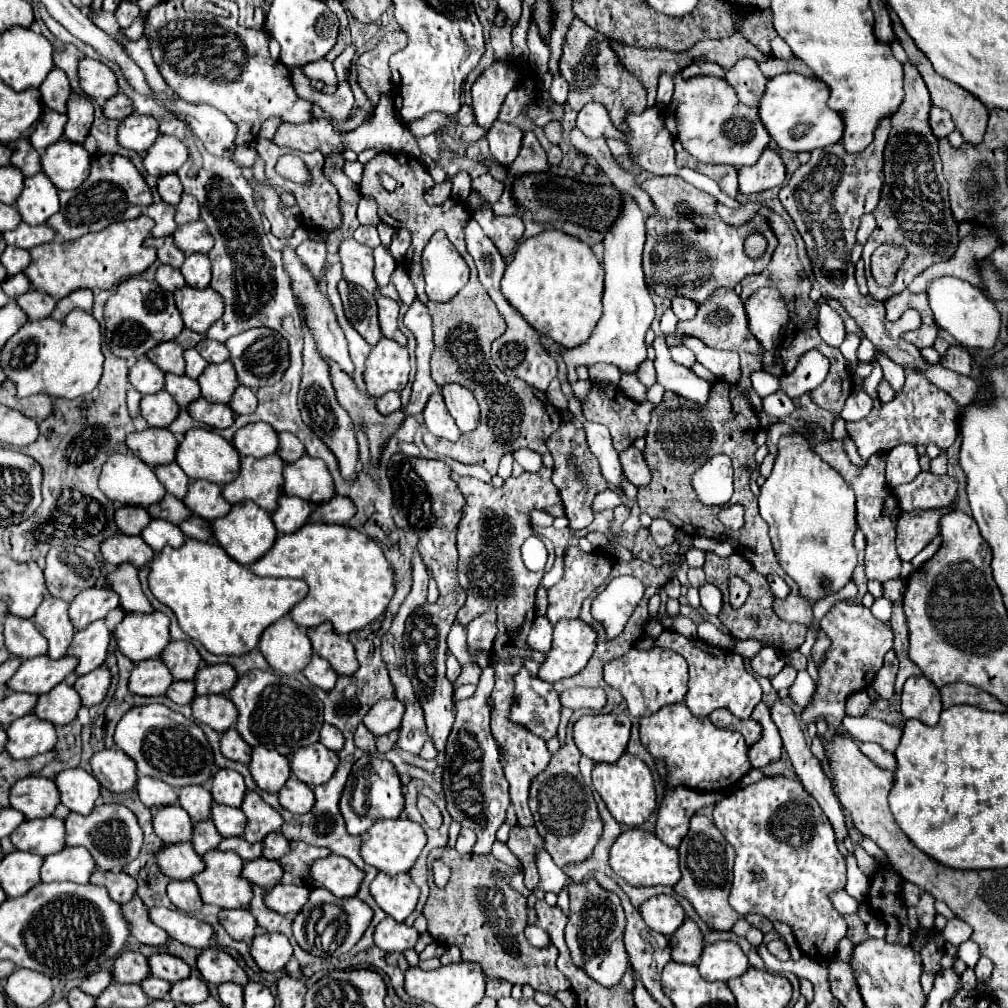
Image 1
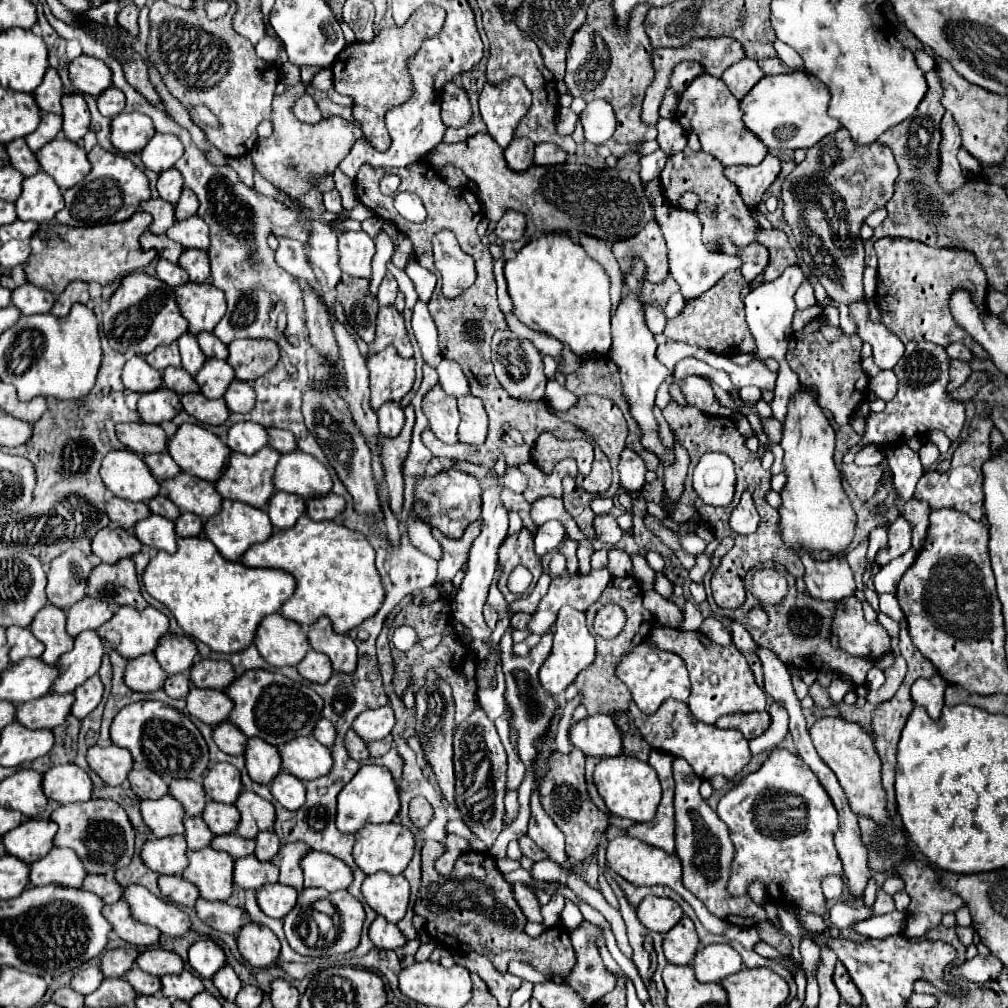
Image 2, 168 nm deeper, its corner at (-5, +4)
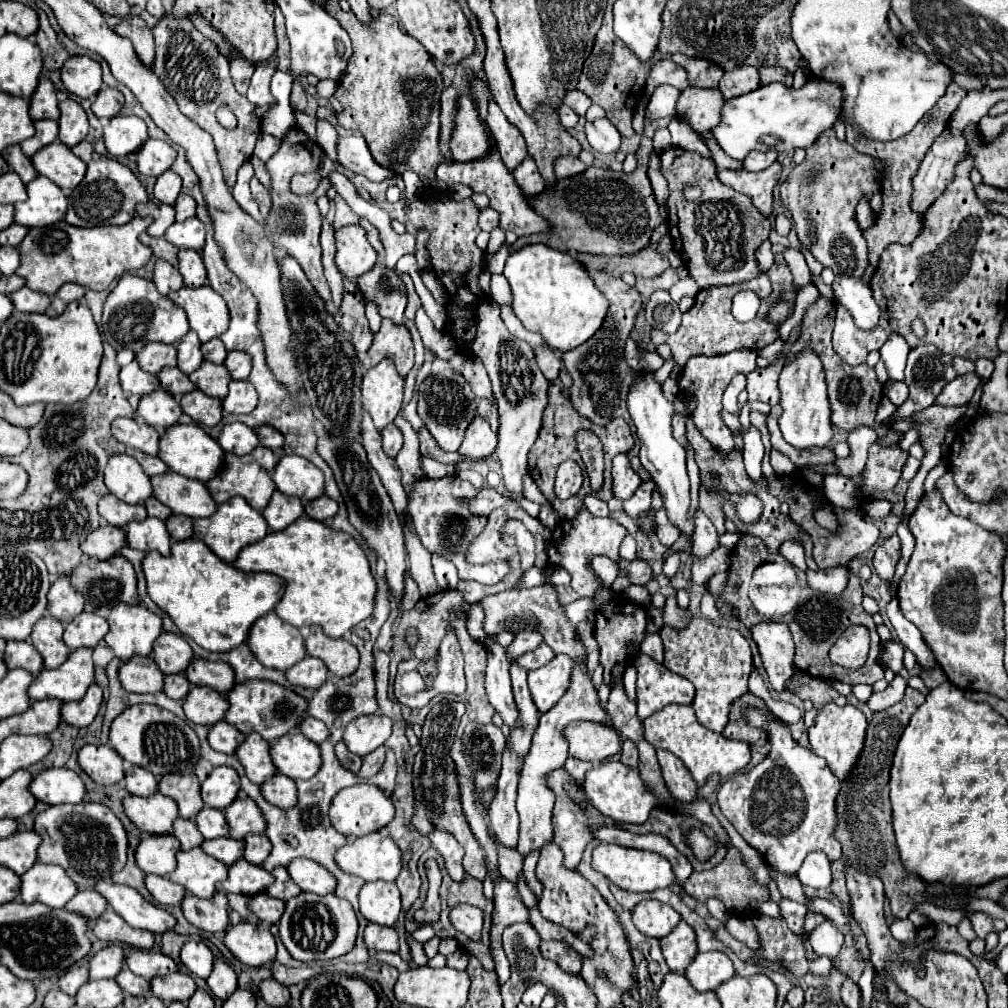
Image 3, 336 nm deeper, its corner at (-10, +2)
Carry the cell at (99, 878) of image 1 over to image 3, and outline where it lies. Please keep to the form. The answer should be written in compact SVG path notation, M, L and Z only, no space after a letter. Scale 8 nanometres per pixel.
M88 889L88 891L80 891L76 893L68 903L66 903L66 911L72 911L72 913L82 913L82 917L86 917L86 921L94 923L104 911L106 911L106 899Z

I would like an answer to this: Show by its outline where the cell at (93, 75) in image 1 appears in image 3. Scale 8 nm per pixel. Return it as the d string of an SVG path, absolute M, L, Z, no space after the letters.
M72 55L64 63L60 77L66 91L80 99L94 99L102 87L100 63L92 61L86 55Z

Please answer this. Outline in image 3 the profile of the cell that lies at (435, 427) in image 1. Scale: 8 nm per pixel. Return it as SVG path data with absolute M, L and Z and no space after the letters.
M450 367L436 375L426 377L418 389L418 415L424 421L426 429L432 433L432 437L436 439L438 447L442 447L444 451L458 451L470 421L474 421L476 417L476 411L478 403L470 383L464 379L460 371L454 371Z

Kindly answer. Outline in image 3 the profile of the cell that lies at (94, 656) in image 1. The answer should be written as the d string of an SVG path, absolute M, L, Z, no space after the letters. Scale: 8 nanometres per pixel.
M92 649L74 651L60 667L42 669L30 683L30 701L60 699L80 701L86 689L94 683Z

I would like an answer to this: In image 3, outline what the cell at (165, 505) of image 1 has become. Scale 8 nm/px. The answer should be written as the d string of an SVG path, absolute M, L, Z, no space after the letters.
M154 497L146 499L146 501L144 501L144 507L146 507L146 511L148 511L150 517L158 517L158 519L162 519L162 521L166 521L166 519L172 515L172 511L170 511L166 505L162 505L158 499L154 499Z

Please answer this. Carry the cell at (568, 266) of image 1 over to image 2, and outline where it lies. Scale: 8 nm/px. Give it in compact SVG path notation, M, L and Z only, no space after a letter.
M553 231L531 239L515 259L507 259L505 279L515 305L513 313L523 325L557 337L579 357L605 355L609 351L609 275L567 233Z

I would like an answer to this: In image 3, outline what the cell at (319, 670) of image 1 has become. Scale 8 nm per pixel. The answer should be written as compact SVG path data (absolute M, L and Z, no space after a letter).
M304 657L302 661L286 669L286 679L292 685L308 687L308 689L318 689L326 681L326 675L328 675L326 665L316 657Z

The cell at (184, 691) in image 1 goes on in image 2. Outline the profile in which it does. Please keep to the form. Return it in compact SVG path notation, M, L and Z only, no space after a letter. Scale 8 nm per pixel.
M179 673L179 675L171 675L167 677L165 681L165 693L173 699L183 699L187 697L189 689L191 689L191 683L189 683L189 673Z

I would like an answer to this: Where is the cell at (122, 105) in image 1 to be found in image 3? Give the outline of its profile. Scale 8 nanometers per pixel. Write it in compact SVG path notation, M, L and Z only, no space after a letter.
M100 89L94 103L92 103L92 113L98 117L98 119L110 119L114 115L120 113L124 105L124 95L118 91L118 89Z

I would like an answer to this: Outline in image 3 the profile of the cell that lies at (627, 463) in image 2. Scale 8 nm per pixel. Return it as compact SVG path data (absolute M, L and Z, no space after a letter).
M616 455L612 459L612 493L616 495L616 499L630 499L640 483L642 479L632 471L628 457Z

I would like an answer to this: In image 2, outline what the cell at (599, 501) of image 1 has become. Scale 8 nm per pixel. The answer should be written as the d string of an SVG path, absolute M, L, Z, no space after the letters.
M595 497L591 501L591 509L595 511L595 515L603 515L603 513L609 513L613 507L613 499L607 499L607 497Z

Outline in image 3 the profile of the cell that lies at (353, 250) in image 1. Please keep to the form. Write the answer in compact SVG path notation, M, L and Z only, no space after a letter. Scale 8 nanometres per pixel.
M346 225L334 233L336 257L334 263L346 279L356 279L374 267L378 255L366 239L366 231L360 225Z

